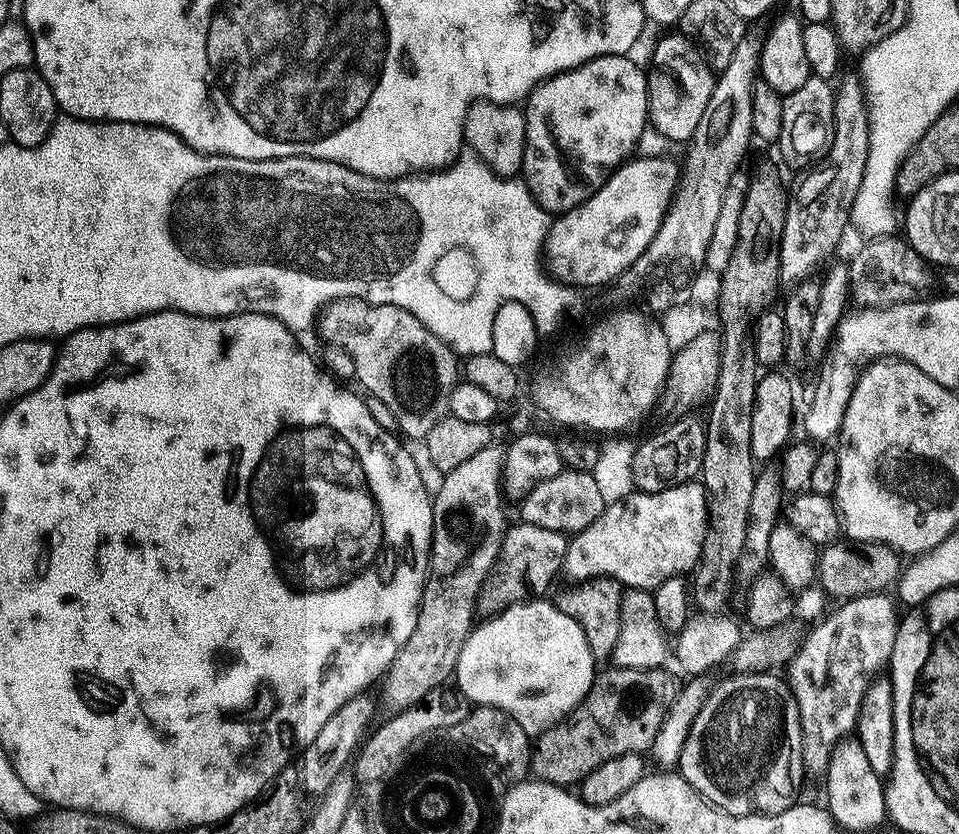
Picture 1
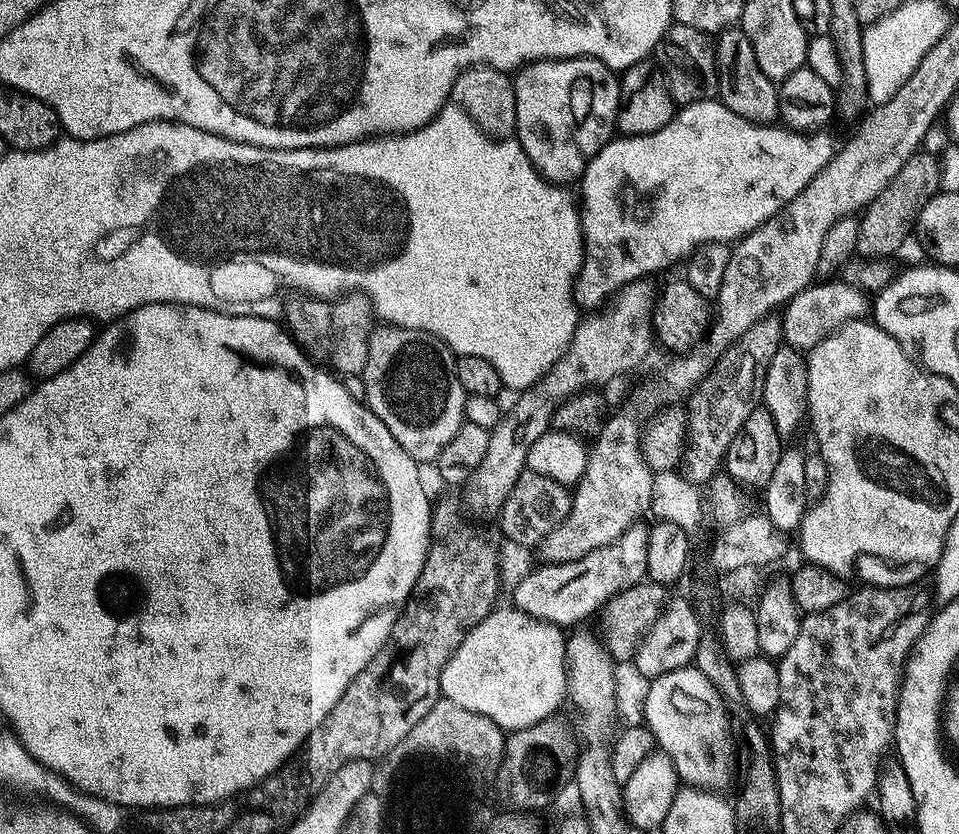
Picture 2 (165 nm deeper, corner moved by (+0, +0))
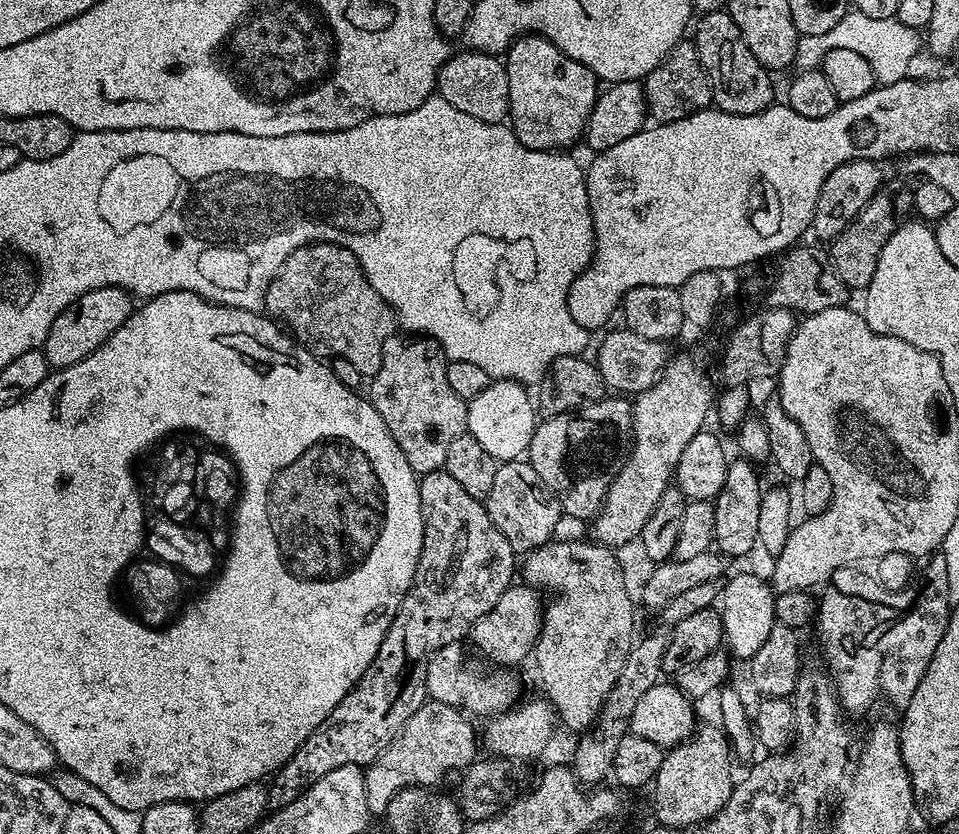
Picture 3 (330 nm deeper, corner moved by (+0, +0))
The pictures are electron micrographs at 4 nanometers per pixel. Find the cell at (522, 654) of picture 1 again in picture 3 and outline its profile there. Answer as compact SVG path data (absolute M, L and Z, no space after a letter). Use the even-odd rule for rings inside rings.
M459 643L447 644L429 658L426 686L431 699L446 702L468 714L477 712L480 716L488 716L487 718L508 711L521 699L520 684L508 673L511 671L488 670L492 672L483 672L482 669L476 668L474 661L464 657L464 652L460 647Z

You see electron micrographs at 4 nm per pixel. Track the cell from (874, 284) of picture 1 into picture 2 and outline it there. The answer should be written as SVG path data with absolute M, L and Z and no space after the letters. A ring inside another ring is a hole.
M836 282L813 283L788 301L782 312L784 344L787 347L811 350L818 346L821 340L833 336L840 328L869 315L870 300L860 288L847 282L832 283Z

